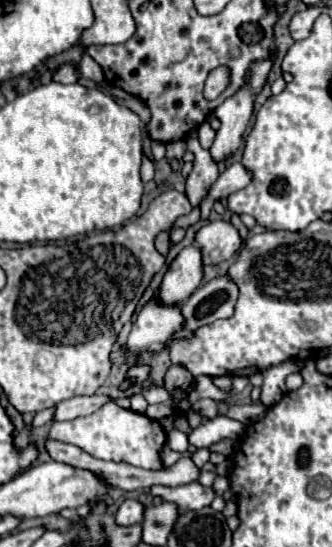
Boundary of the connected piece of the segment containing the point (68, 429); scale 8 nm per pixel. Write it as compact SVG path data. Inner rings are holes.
M107 402L103 408L99 408L91 416L65 420L65 422L53 422L49 430L49 438L79 446L93 458L127 462L145 470L161 470L163 468L161 448L167 442L167 432L163 432L163 426L159 424L159 420L151 420L145 414L125 410L117 406L115 402Z

